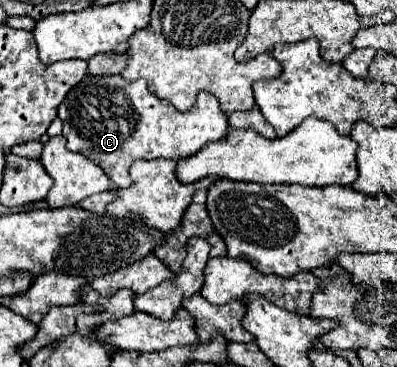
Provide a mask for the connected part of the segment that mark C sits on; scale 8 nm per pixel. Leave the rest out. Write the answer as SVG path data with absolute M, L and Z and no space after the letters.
M85 75L81 83L67 93L63 103L59 105L57 117L63 121L63 137L67 139L67 147L73 153L81 153L95 165L99 165L111 179L111 183L115 183L117 187L131 185L129 167L135 159L157 159L157 157L179 159L191 155L193 151L199 151L203 145L223 139L229 127L227 115L221 111L217 99L205 91L197 95L195 105L189 111L181 113L171 103L155 97L147 89L143 79L127 81L121 75L99 75L99 77Z

